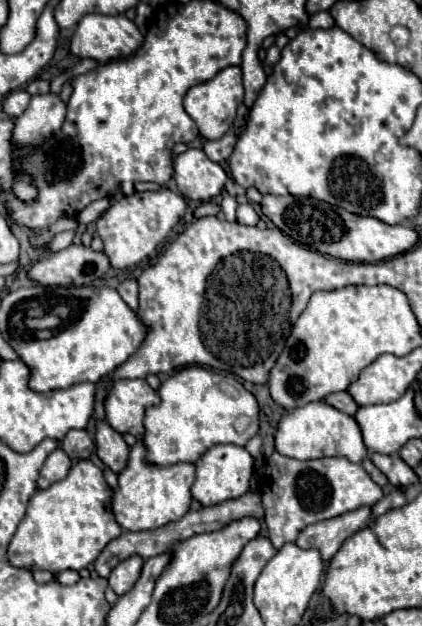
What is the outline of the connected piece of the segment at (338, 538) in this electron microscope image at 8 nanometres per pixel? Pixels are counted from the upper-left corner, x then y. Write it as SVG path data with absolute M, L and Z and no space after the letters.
M360 507L358 511L350 511L346 515L340 515L338 519L326 519L322 523L314 523L302 529L296 545L300 549L316 549L324 565L328 565L330 559L342 547L342 543L350 539L350 535L364 529L368 521L370 521L370 507Z

